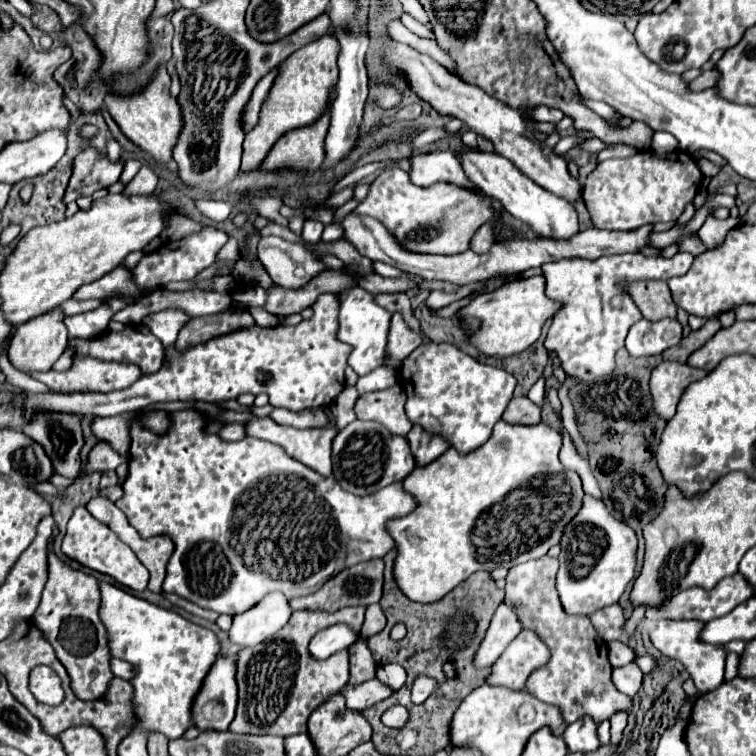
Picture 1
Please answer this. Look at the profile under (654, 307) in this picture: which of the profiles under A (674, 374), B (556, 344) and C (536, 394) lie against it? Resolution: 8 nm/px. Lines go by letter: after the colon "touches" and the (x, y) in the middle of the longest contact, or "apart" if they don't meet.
A: apart
B: touches (631, 297)
C: apart

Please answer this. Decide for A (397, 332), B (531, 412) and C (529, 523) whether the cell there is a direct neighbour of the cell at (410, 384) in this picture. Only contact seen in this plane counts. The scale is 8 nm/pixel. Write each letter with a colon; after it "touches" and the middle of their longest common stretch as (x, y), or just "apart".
A: touches (408, 355)
B: touches (506, 407)
C: touches (476, 447)

